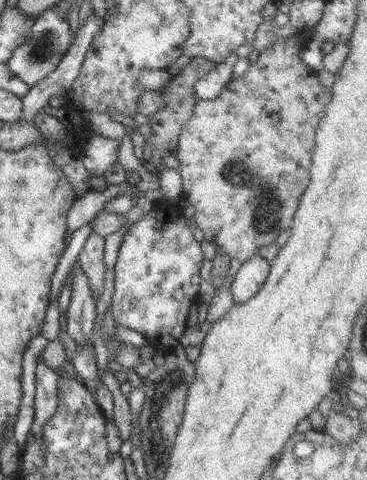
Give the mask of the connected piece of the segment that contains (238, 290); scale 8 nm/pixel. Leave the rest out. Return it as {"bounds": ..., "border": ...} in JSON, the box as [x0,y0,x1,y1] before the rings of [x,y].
{"bounds":[230,254,269,304],"border":[[[258,254],[243,262],[236,277],[230,280],[235,303],[241,304],[254,297],[266,282],[269,270],[269,262]]]}

